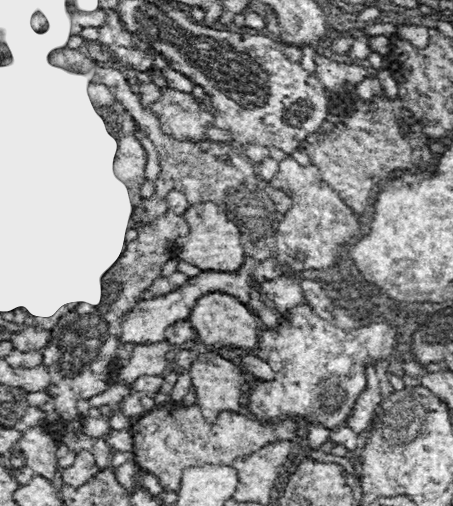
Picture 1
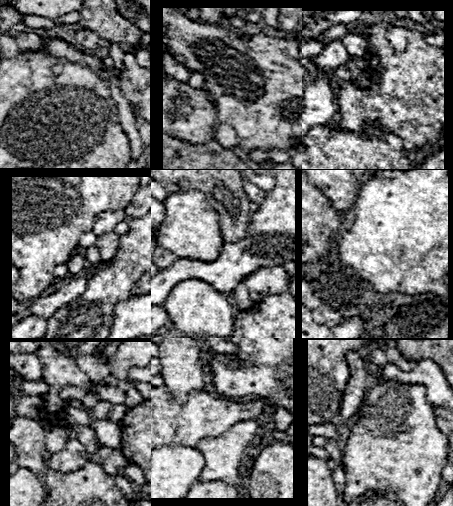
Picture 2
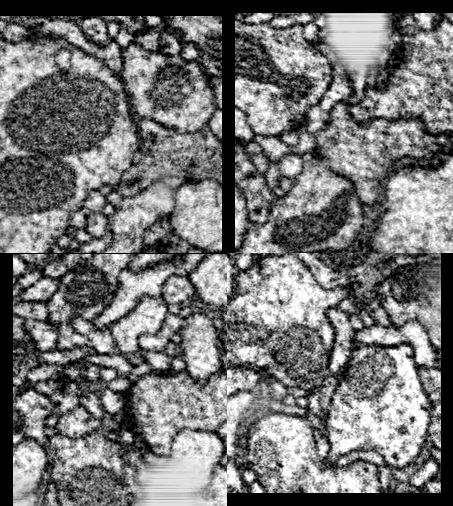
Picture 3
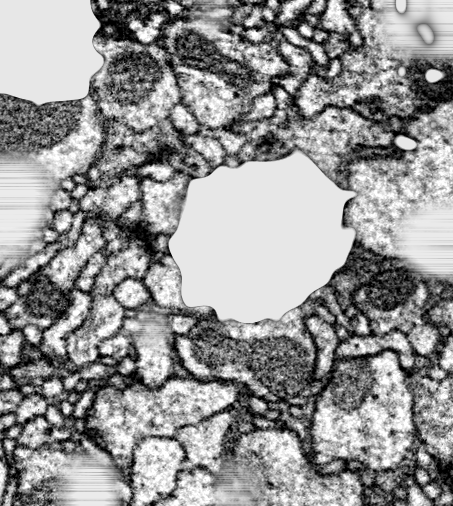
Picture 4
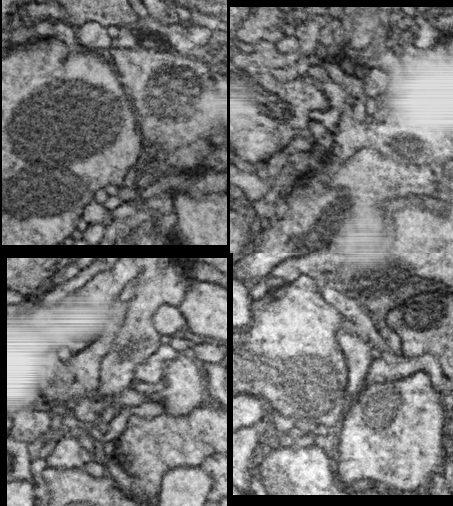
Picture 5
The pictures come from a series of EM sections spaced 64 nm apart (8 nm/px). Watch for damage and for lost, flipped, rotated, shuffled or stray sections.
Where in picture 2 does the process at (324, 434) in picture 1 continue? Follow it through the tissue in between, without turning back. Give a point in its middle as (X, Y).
(283, 418)

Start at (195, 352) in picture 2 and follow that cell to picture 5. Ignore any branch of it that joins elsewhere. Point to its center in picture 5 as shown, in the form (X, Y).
(183, 393)

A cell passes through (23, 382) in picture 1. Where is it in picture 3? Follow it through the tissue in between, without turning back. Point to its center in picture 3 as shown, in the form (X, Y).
(46, 337)

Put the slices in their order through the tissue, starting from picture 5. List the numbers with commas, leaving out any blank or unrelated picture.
5, 4, 3, 2, 1

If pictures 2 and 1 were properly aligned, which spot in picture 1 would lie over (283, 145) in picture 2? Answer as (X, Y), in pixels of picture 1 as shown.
(288, 149)

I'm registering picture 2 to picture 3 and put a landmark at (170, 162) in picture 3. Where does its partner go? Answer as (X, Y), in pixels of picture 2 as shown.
(161, 176)

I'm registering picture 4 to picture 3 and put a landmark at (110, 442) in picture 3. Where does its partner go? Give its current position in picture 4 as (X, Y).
(73, 451)

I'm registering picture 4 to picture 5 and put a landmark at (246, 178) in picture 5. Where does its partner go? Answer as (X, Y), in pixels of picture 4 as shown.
(208, 147)

